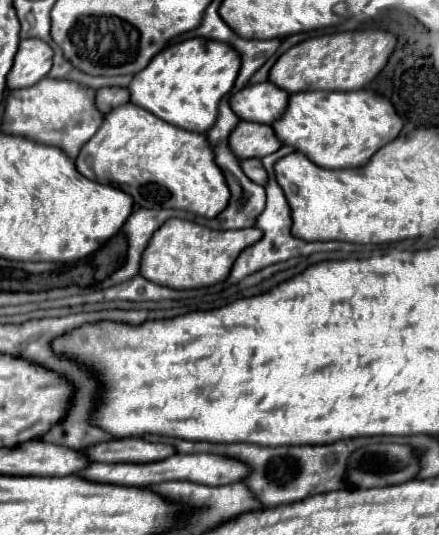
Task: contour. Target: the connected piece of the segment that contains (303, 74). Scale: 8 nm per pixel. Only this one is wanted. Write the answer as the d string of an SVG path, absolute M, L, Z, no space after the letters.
M354 30L310 38L284 52L270 70L270 82L288 94L304 90L360 90L386 66L396 36L384 30Z

